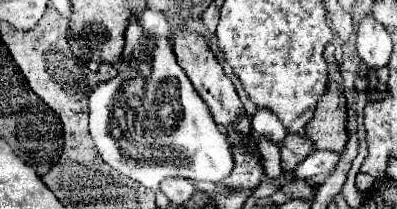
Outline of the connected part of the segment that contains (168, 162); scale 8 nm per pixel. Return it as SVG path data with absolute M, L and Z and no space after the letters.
M132 16L132 22L126 30L126 46L118 66L118 76L108 82L100 82L90 94L90 136L100 156L114 170L156 192L158 184L170 176L222 182L224 178L230 176L234 168L234 156L228 138L212 120L208 106L200 100L188 76L184 76L184 70L176 64L176 56L168 40L146 34L138 16Z

